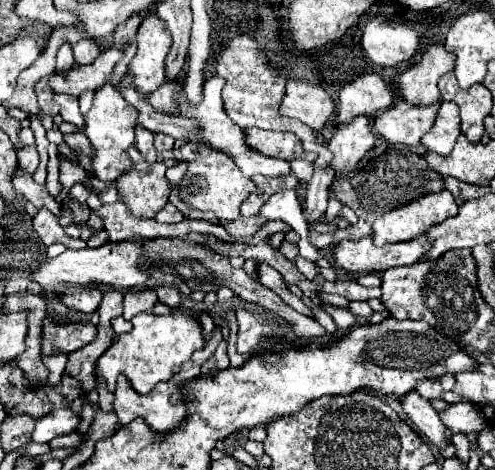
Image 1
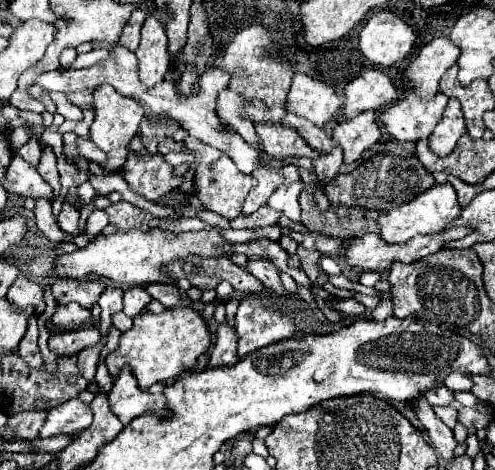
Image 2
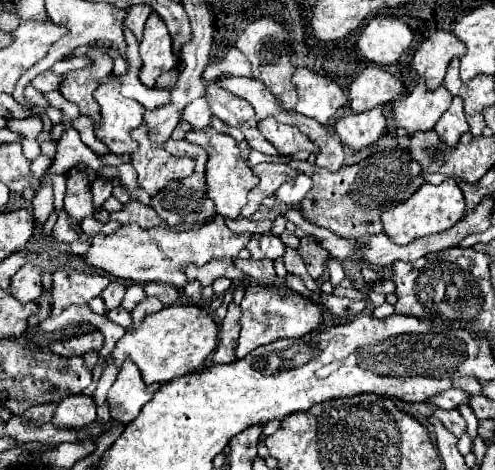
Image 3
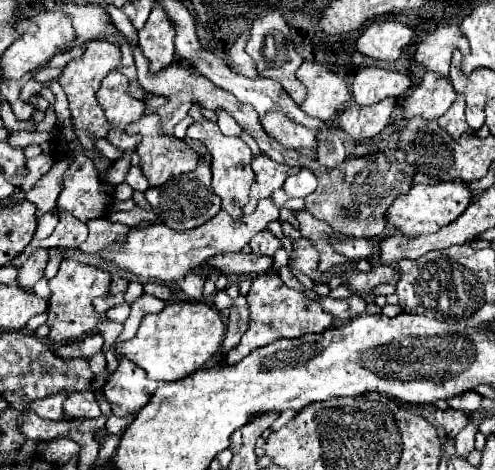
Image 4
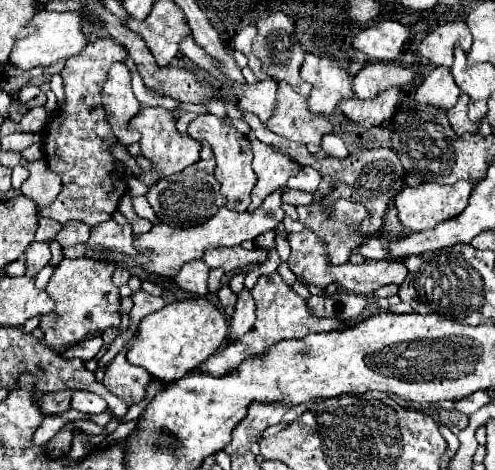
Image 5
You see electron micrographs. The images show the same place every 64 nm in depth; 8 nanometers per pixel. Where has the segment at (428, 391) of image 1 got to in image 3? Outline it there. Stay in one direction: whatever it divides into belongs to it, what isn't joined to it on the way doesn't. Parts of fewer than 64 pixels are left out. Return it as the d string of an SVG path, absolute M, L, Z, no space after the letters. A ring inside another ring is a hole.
M452 388L452 390L446 390L446 392L440 392L440 394L432 396L430 402L436 404L436 406L440 406L440 408L452 410L452 408L456 408L458 404L466 404L466 398L468 398L468 394L466 394L464 390Z

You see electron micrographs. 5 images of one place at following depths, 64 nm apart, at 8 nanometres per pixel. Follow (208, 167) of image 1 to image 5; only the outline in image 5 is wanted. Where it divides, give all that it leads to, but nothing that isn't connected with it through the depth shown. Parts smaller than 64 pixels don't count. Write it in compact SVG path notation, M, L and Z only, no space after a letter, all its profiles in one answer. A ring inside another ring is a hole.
M214 114L196 116L188 124L188 136L206 140L212 146L212 152L214 152L214 158L216 158L214 176L220 182L220 194L226 196L226 200L228 200L226 208L236 210L236 212L244 212L250 204L250 192L256 184L256 176L254 176L254 170L252 170L252 146L246 140L246 136L236 132L232 126L222 126L222 120Z

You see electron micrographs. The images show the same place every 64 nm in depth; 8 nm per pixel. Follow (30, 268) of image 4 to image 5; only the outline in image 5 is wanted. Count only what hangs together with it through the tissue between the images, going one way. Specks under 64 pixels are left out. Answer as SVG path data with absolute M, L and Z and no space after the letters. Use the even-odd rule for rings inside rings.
M32 242L24 254L26 260L26 276L36 278L38 272L48 264L50 260L50 250L46 242Z

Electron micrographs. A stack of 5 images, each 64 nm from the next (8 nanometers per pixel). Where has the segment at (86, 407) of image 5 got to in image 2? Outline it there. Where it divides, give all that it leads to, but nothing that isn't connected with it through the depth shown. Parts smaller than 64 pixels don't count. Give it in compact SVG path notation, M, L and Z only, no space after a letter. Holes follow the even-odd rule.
M68 400L56 408L52 408L46 416L46 422L42 424L38 438L50 438L56 434L70 434L78 436L82 430L86 430L92 424L92 408L90 404L76 400Z

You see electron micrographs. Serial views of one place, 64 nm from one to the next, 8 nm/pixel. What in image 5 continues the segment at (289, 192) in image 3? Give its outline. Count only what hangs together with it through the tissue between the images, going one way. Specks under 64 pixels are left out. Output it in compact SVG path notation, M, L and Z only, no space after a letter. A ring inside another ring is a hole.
M306 166L296 176L288 178L286 186L292 190L300 190L300 192L314 192L318 188L318 184L320 184L320 172Z

